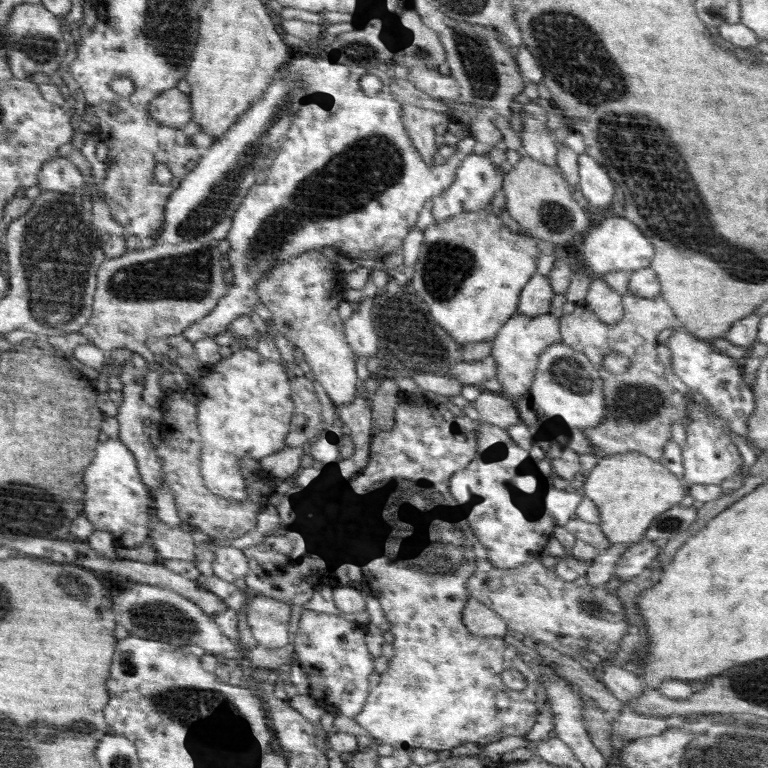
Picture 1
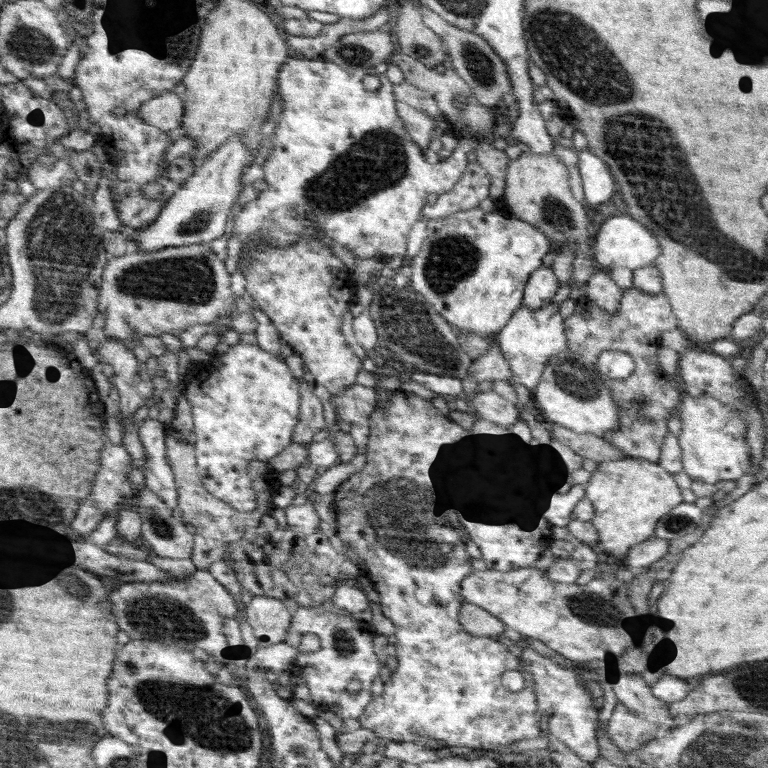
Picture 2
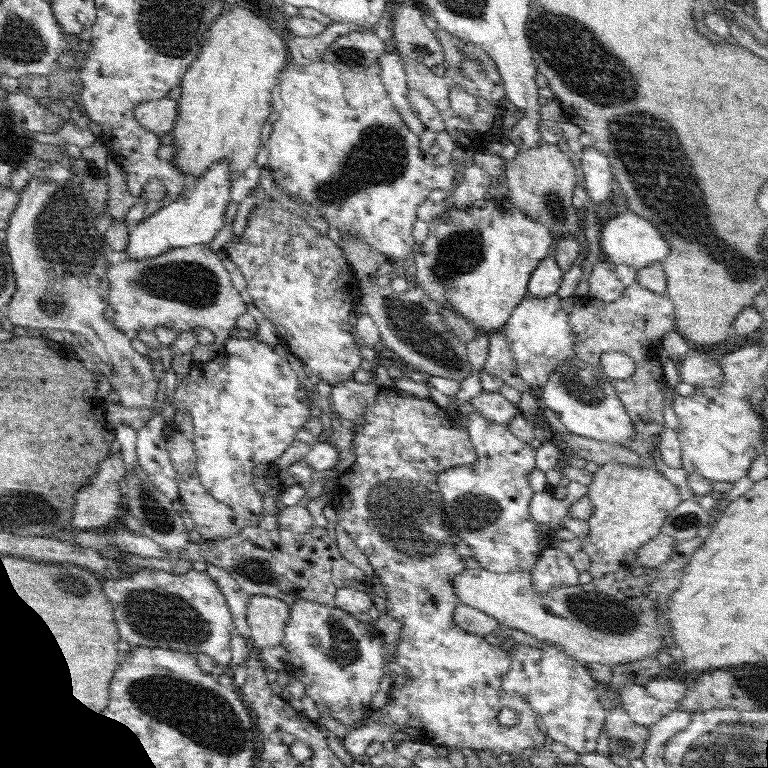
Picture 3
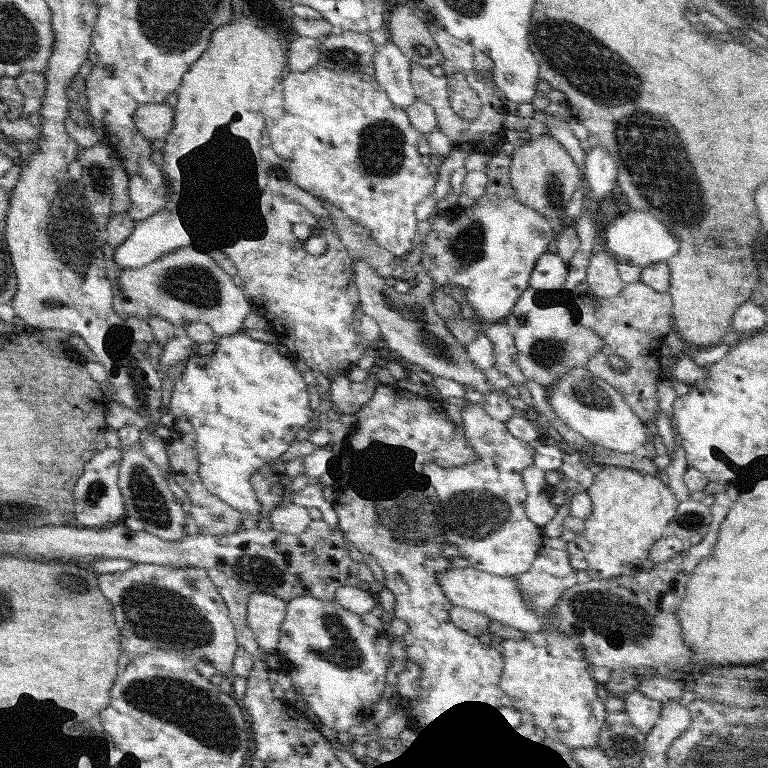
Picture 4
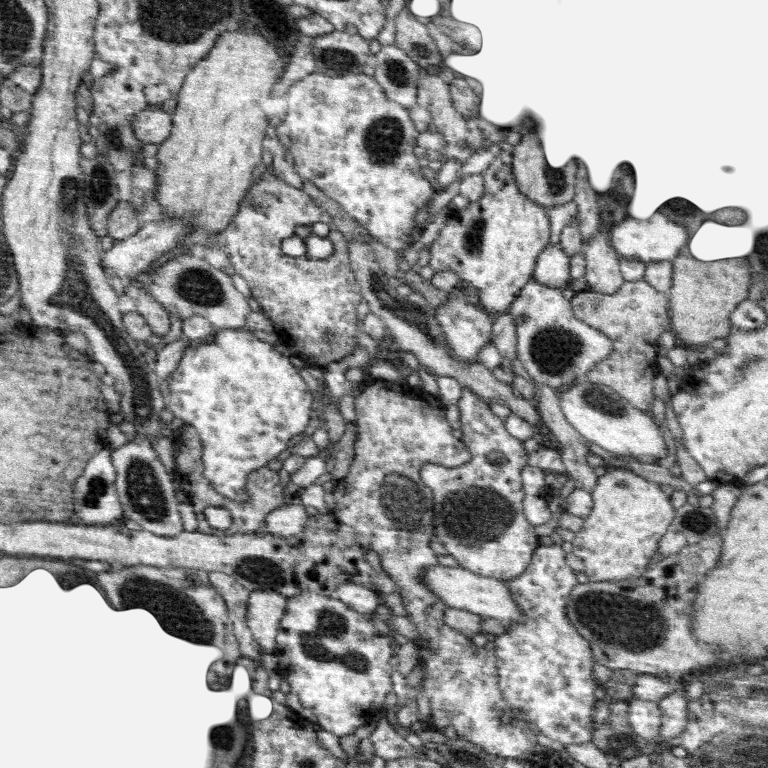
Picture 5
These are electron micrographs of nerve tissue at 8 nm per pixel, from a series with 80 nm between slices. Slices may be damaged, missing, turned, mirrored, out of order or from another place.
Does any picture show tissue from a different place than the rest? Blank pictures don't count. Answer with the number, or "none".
none

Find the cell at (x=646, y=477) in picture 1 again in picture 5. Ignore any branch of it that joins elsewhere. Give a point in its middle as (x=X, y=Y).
(x=629, y=517)

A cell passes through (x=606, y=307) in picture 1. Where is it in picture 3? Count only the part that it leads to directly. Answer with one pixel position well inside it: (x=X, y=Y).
(x=604, y=285)

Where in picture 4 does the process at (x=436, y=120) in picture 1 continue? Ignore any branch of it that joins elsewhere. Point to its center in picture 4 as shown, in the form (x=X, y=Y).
(x=392, y=69)

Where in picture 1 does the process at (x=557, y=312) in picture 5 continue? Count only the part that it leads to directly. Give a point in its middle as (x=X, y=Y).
(x=516, y=350)

